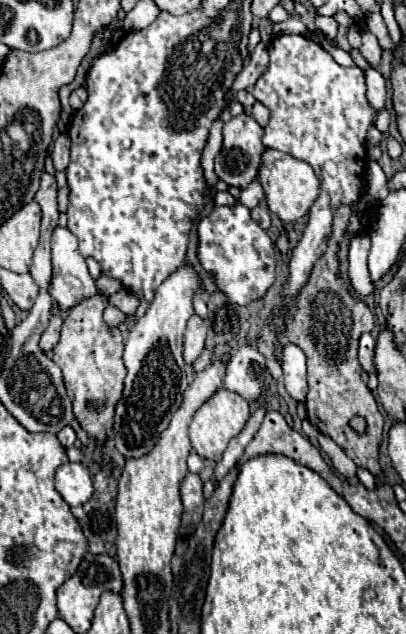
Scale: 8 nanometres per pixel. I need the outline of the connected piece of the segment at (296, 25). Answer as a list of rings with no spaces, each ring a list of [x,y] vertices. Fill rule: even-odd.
[[[290,17],[288,21],[284,21],[284,23],[276,23],[276,27],[274,27],[274,33],[276,35],[284,35],[284,33],[298,33],[298,35],[308,35],[310,31],[308,31],[308,27],[298,19],[298,17]]]

